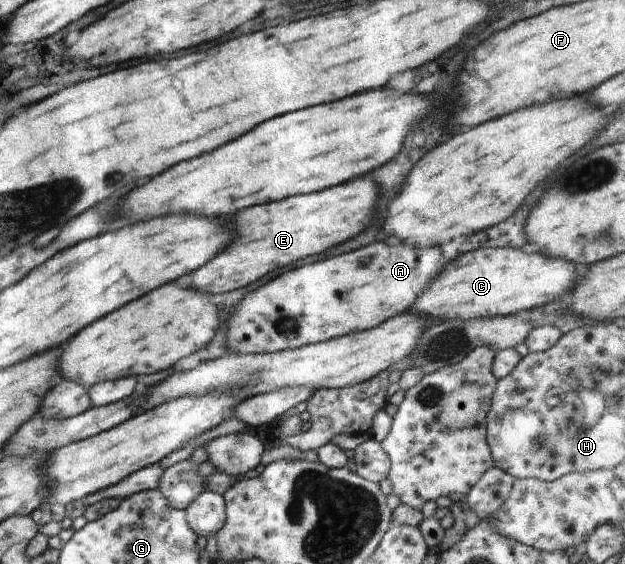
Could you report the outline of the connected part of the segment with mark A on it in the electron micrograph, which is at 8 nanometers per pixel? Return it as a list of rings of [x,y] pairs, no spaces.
[[[402,240],[374,241],[360,249],[318,260],[270,280],[258,290],[246,294],[226,320],[226,346],[231,352],[260,354],[298,349],[348,334],[371,330],[396,315],[410,311],[414,300],[446,268],[440,246],[419,248],[406,246]]]

